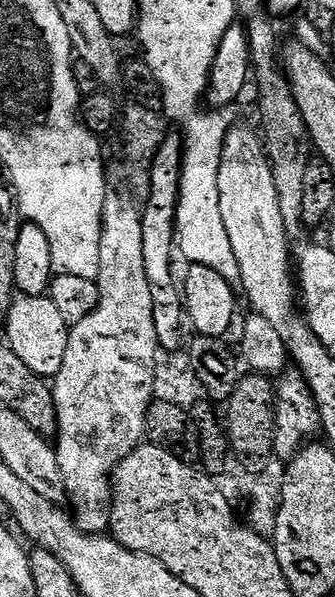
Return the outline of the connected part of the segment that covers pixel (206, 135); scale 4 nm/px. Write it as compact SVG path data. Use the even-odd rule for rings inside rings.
M212 109L208 113L199 114L187 122L188 132L199 134L199 138L188 137L183 147L179 206L175 218L177 250L188 258L188 263L213 268L213 272L221 272L227 282L235 284L241 276L241 268L237 268L237 256L233 256L233 244L229 244L229 232L225 232L225 223L221 220L221 196L217 190L223 145L233 119L222 109Z

